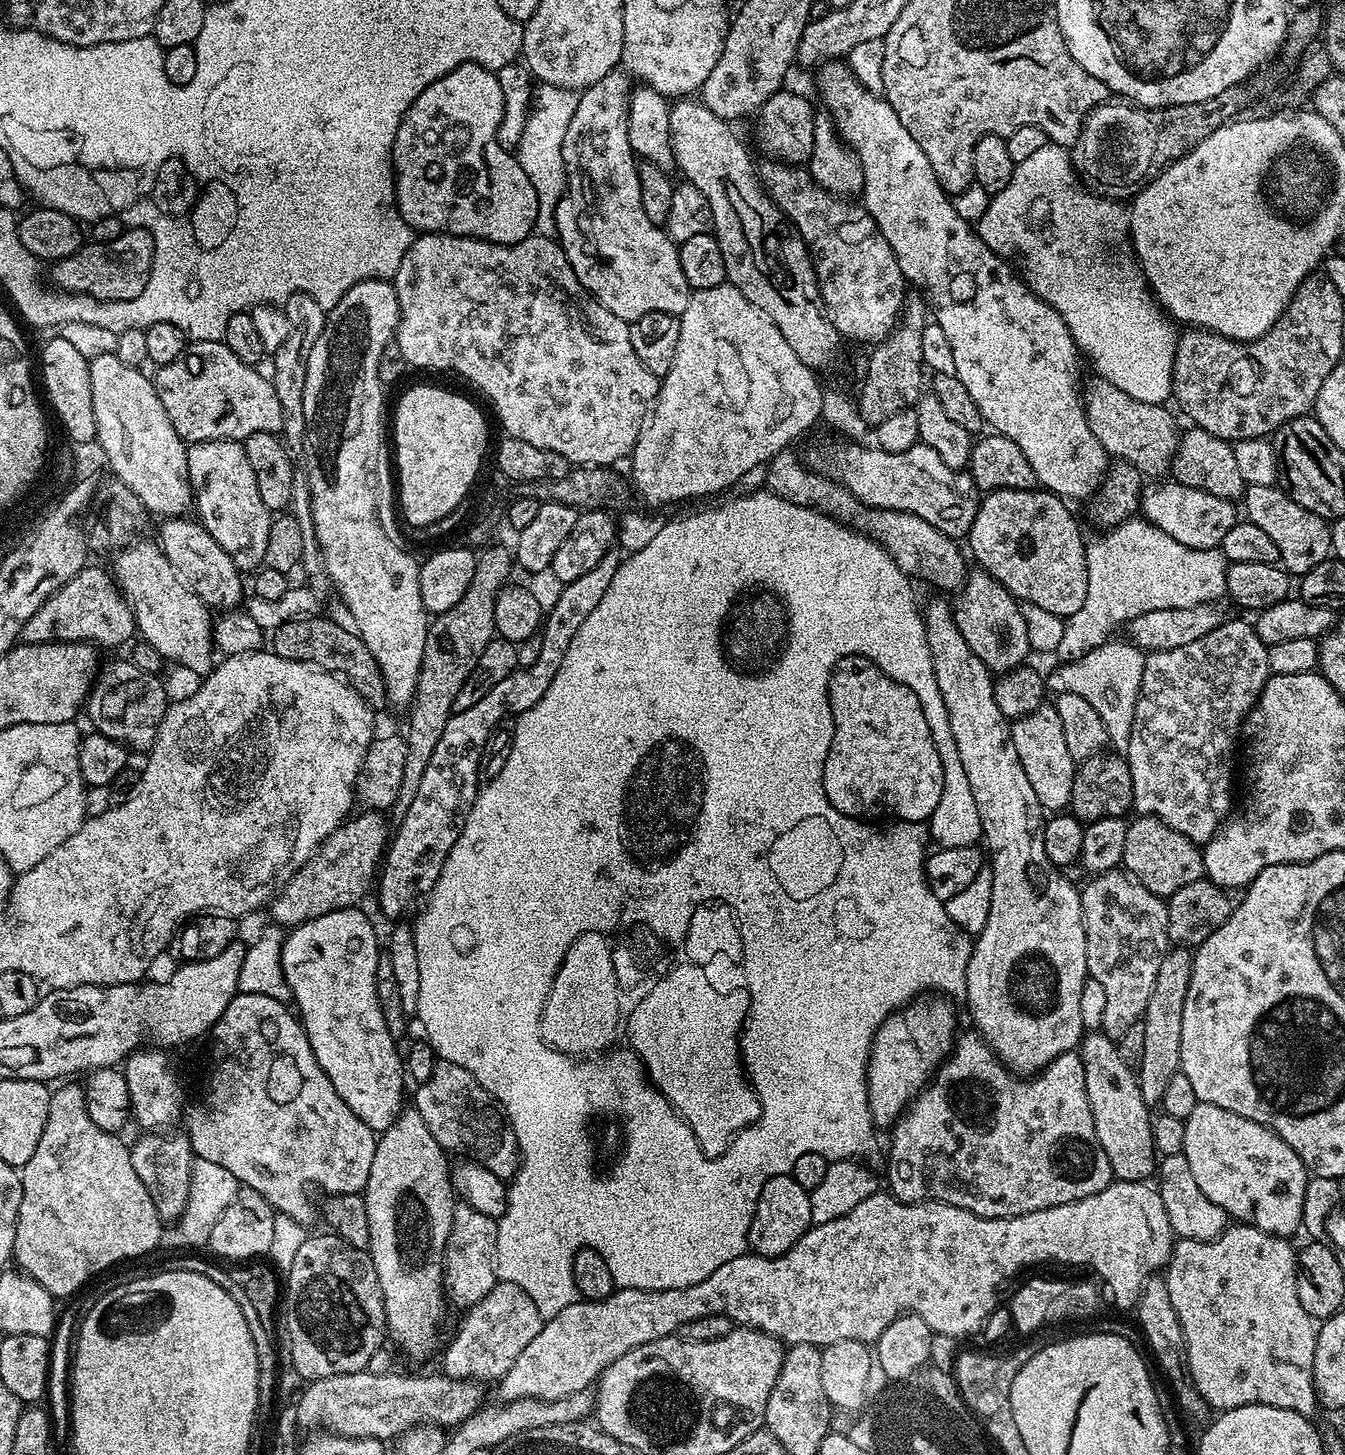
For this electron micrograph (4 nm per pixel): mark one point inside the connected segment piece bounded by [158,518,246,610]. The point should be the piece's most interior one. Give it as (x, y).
(197, 559)

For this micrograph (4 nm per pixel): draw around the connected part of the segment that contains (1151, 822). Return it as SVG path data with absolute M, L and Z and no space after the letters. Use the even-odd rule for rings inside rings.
M1157 816L1135 817L1136 821L1129 823L1125 830L1125 848L1123 867L1138 882L1142 882L1148 890L1162 897L1174 895L1182 886L1190 886L1190 882L1198 882L1205 879L1204 875L1204 853L1190 838L1178 834L1166 822L1162 822Z

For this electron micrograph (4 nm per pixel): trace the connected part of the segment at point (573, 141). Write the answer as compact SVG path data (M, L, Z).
M615 70L606 74L601 81L594 82L593 85L579 93L576 109L574 110L574 118L570 118L570 126L566 126L566 138L562 138L562 158L564 159L566 187L562 195L560 195L559 202L556 204L556 226L554 232L558 237L560 247L568 255L568 261L578 278L581 288L587 290L602 306L606 306L606 310L610 310L610 314L618 314L618 318L631 322L642 318L642 314L650 314L651 312L671 312L673 314L684 312L688 305L690 289L686 282L686 274L682 274L680 250L676 241L668 237L668 233L663 227L650 222L650 218L646 218L646 210L642 210L642 190L638 182L638 157L632 151L628 141L629 95L630 83L628 84L628 76L621 70Z

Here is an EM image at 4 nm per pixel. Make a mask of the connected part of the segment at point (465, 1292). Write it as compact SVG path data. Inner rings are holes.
M457 1203L452 1215L448 1241L444 1247L444 1287L449 1301L461 1310L482 1303L497 1284L496 1247L498 1246L498 1221L486 1214L478 1214L474 1206Z

